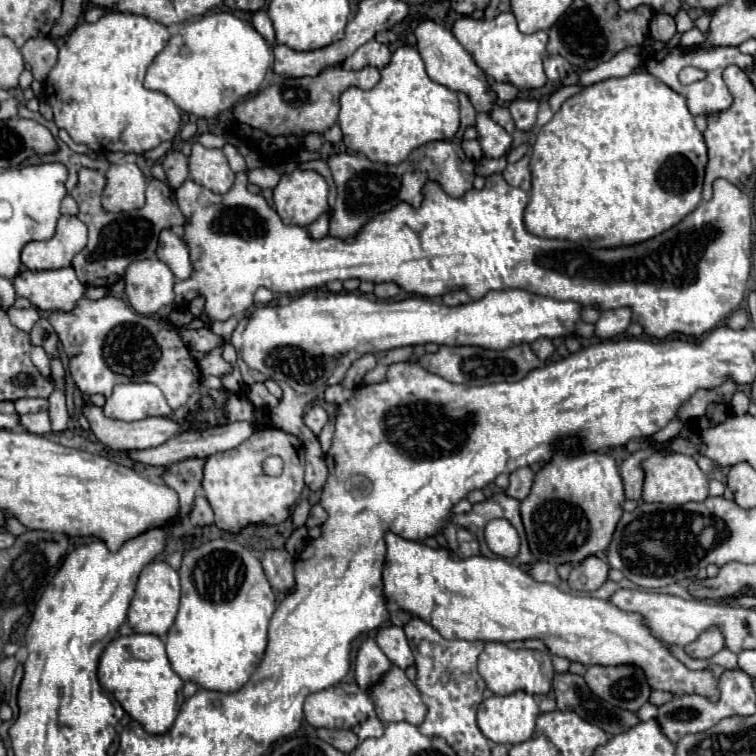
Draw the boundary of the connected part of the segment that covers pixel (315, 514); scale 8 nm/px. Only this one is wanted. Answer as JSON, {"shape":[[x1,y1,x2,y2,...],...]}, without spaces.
{"shape":[[315,504,315,506,311,506,309,518,307,518,307,528,321,526,325,520,327,520,327,512,323,510,323,506,321,506,321,504]]}

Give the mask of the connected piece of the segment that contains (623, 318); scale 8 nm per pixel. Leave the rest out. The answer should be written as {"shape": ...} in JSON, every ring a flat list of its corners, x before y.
{"shape":[[617,308,617,310,605,310,595,324,595,334,599,338,615,338,625,334,627,326,631,324,631,308]]}

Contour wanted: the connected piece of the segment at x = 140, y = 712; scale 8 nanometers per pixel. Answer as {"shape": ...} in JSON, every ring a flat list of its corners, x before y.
{"shape":[[131,634,113,638,99,660,99,684,105,692,113,694,123,710,139,720,151,734,167,732,175,722,179,704,183,704,183,680,171,668,165,644,153,634]]}

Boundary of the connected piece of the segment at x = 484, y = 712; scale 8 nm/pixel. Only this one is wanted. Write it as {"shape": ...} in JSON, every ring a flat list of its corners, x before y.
{"shape":[[523,690,509,696,491,696,479,704,477,724,495,744,519,744,533,736,539,706]]}

